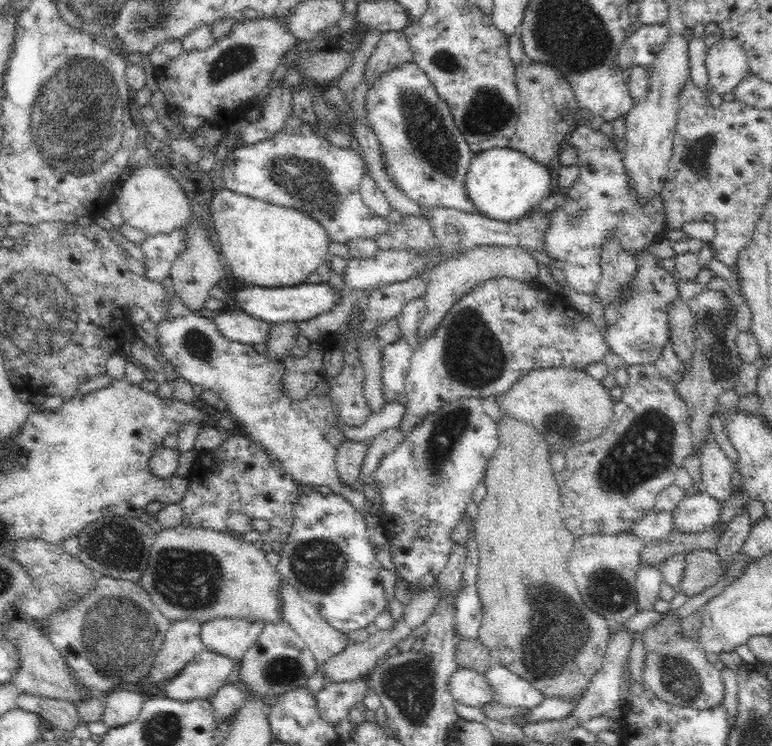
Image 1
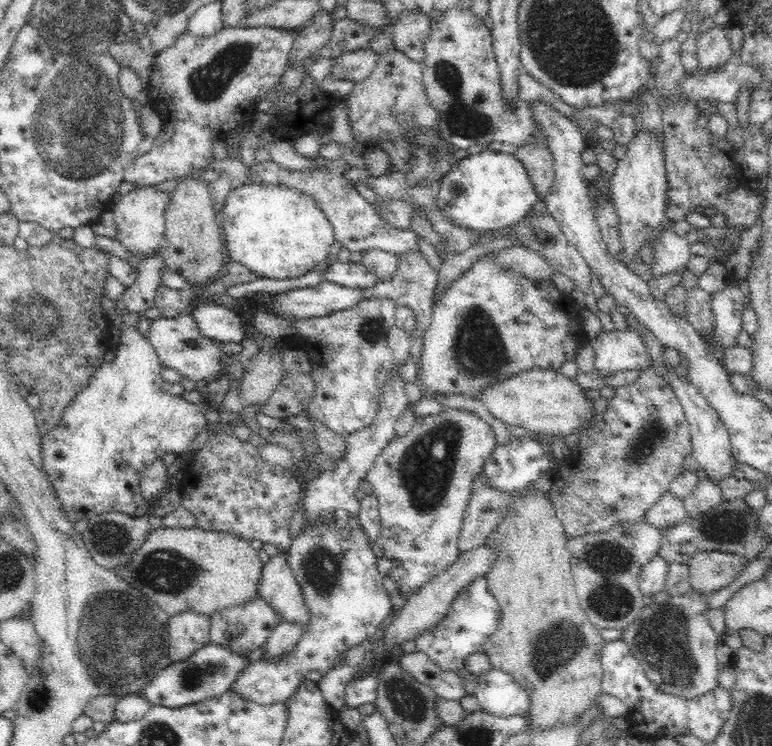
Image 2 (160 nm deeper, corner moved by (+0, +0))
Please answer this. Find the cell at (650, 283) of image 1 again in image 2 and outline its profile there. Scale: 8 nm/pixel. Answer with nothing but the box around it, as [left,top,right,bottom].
[591,329,648,380]

